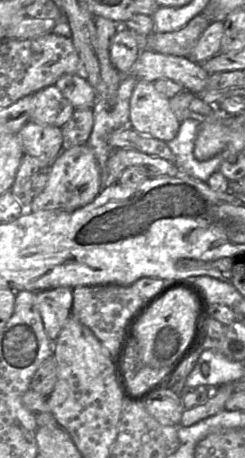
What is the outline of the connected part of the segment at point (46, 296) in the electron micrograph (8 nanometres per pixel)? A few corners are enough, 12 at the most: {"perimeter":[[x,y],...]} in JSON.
{"perimeter":[[70,287],[36,292],[45,332],[53,342],[71,315]]}

